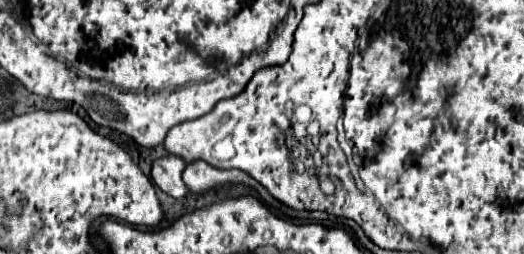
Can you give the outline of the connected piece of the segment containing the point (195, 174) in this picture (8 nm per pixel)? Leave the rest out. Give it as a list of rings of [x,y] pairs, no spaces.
[[[201,159],[187,163],[187,167],[183,171],[183,181],[195,193],[203,193],[203,191],[207,191],[215,185],[227,183],[227,181],[257,187],[257,181],[253,177],[247,177],[245,171],[241,171],[241,169],[213,169],[213,165],[209,165]]]

